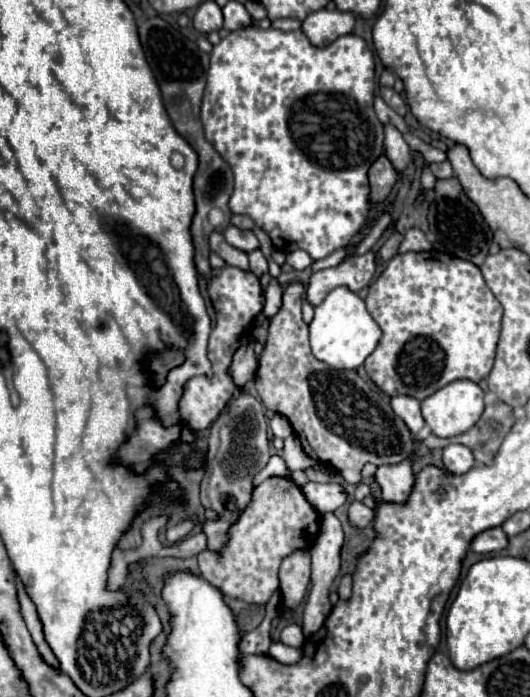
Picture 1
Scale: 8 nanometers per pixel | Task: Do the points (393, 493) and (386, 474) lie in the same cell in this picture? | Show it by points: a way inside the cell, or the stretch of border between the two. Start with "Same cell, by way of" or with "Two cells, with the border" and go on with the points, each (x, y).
Same cell, by way of (398, 484)

